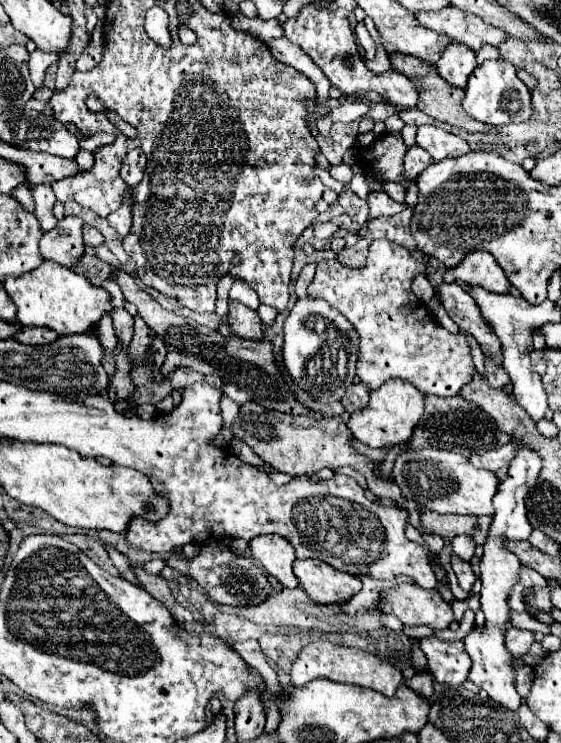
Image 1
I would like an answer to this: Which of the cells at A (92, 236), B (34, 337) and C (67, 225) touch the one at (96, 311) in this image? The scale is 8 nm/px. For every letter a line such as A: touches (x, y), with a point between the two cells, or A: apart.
A: apart
B: touches (42, 326)
C: touches (58, 263)

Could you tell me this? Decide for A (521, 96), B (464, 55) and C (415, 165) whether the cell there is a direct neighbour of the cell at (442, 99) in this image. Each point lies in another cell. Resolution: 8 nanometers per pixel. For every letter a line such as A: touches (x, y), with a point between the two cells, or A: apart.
A: touches (471, 116)
B: touches (445, 79)
C: apart

